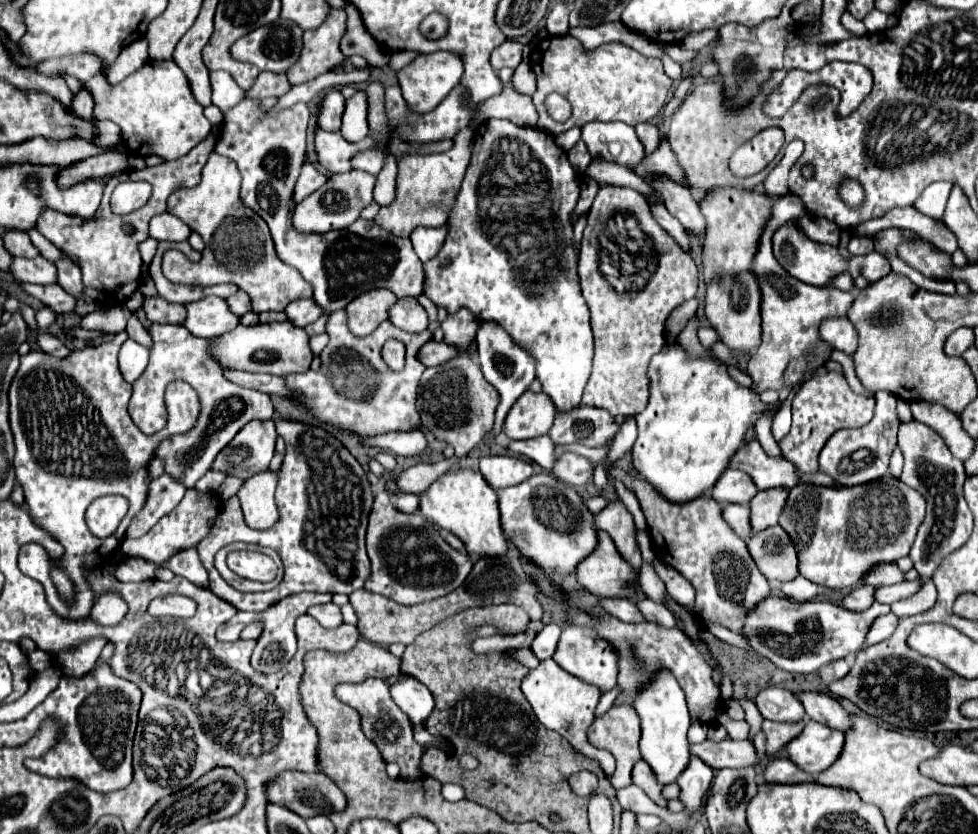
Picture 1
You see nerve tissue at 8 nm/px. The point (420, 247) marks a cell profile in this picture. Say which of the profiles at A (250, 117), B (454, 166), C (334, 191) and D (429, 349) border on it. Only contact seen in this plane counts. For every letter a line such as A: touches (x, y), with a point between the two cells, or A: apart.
A: touches (415, 251)
B: touches (425, 226)
C: apart
D: apart

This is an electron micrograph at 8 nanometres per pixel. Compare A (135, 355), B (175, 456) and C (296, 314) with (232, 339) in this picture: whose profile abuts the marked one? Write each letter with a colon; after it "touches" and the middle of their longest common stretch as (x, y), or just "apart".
A: apart
B: touches (212, 356)
C: touches (293, 325)

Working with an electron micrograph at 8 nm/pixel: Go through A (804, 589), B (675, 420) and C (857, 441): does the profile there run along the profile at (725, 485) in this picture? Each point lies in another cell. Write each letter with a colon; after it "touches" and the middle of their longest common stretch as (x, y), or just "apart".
A: apart
B: touches (717, 480)
C: apart

